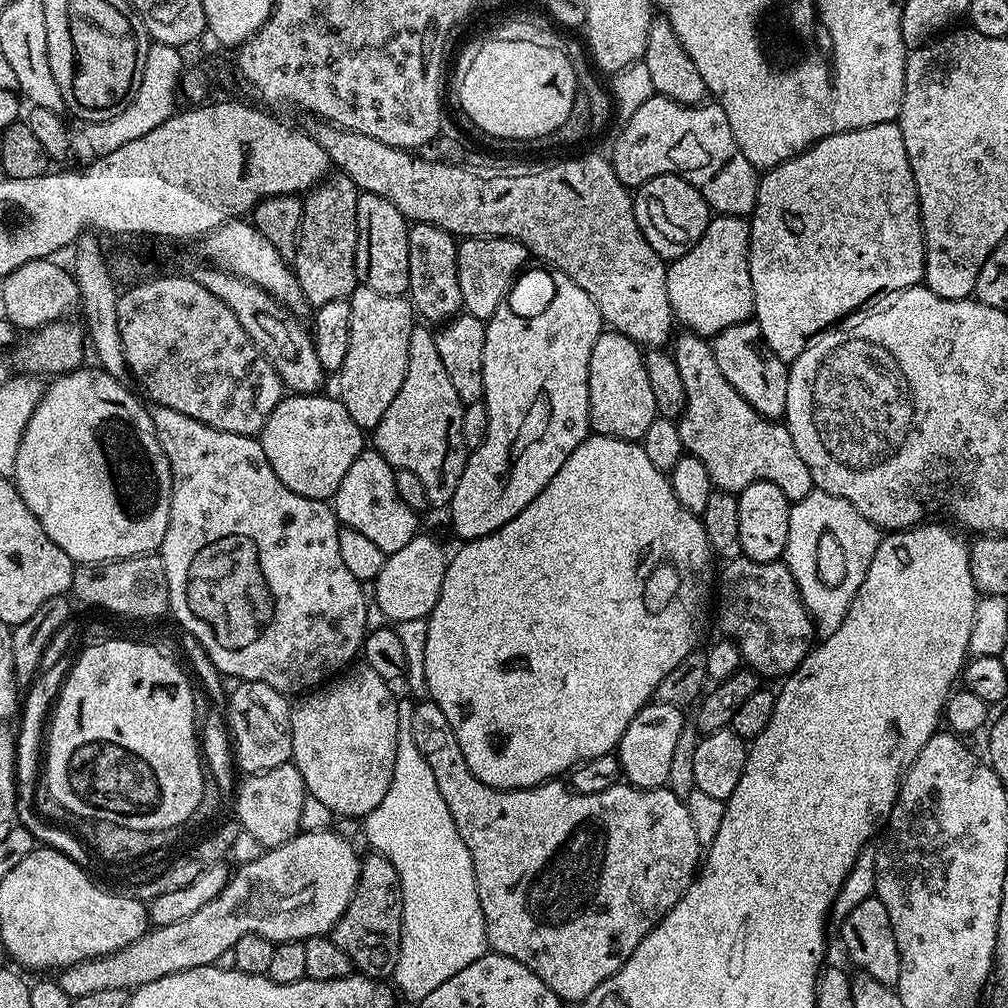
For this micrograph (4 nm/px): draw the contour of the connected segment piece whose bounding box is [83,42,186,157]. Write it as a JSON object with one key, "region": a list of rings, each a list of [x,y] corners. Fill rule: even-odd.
{"region":[[[149,43],[146,50],[146,67],[142,69],[142,83],[138,86],[138,94],[134,94],[134,102],[109,120],[97,120],[83,125],[84,140],[88,148],[97,157],[114,154],[118,146],[126,146],[126,142],[134,142],[134,138],[142,138],[142,134],[150,134],[154,126],[162,126],[177,111],[176,96],[178,100],[178,81],[185,71],[186,63],[182,57],[181,49],[169,44]]]}

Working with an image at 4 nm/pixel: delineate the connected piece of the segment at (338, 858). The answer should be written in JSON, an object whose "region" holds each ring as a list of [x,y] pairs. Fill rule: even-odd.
{"region":[[[335,830],[329,832],[307,832],[301,831],[294,838],[290,838],[285,844],[279,844],[276,848],[268,848],[264,850],[259,858],[250,861],[248,864],[241,864],[228,877],[228,885],[223,888],[218,895],[210,902],[206,902],[206,906],[202,906],[202,910],[194,910],[194,914],[190,914],[190,918],[182,918],[182,922],[174,922],[171,926],[162,926],[161,928],[153,927],[151,930],[139,936],[134,942],[130,942],[130,946],[126,946],[122,950],[114,950],[105,956],[91,956],[88,960],[79,960],[73,964],[68,964],[65,968],[59,969],[58,979],[62,990],[66,990],[66,994],[70,994],[73,998],[82,994],[95,994],[98,990],[135,990],[146,986],[146,982],[158,982],[158,978],[166,978],[175,972],[182,970],[190,970],[198,966],[206,966],[207,964],[215,964],[218,954],[226,954],[231,952],[232,948],[238,942],[238,938],[242,938],[242,934],[254,934],[257,932],[262,938],[273,942],[283,942],[285,940],[309,940],[312,936],[323,936],[331,933],[332,927],[336,925],[338,918],[342,916],[354,890],[356,882],[360,877],[361,857],[356,856],[356,852],[352,849],[354,846],[351,839],[344,839]]]}

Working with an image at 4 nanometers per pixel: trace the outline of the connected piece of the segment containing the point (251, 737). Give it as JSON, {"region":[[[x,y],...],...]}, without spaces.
{"region":[[[242,680],[238,690],[227,693],[226,727],[234,749],[234,764],[241,773],[265,772],[289,763],[292,758],[292,710],[289,697],[266,682]]]}

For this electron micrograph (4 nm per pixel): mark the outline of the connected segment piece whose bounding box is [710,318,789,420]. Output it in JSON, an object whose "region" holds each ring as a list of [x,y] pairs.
{"region":[[[749,318],[741,324],[726,326],[724,330],[711,337],[714,362],[718,362],[718,370],[722,370],[722,378],[758,410],[768,420],[780,420],[786,410],[786,386],[788,385],[789,365],[779,360],[766,346],[762,338],[762,330],[755,319]]]}

